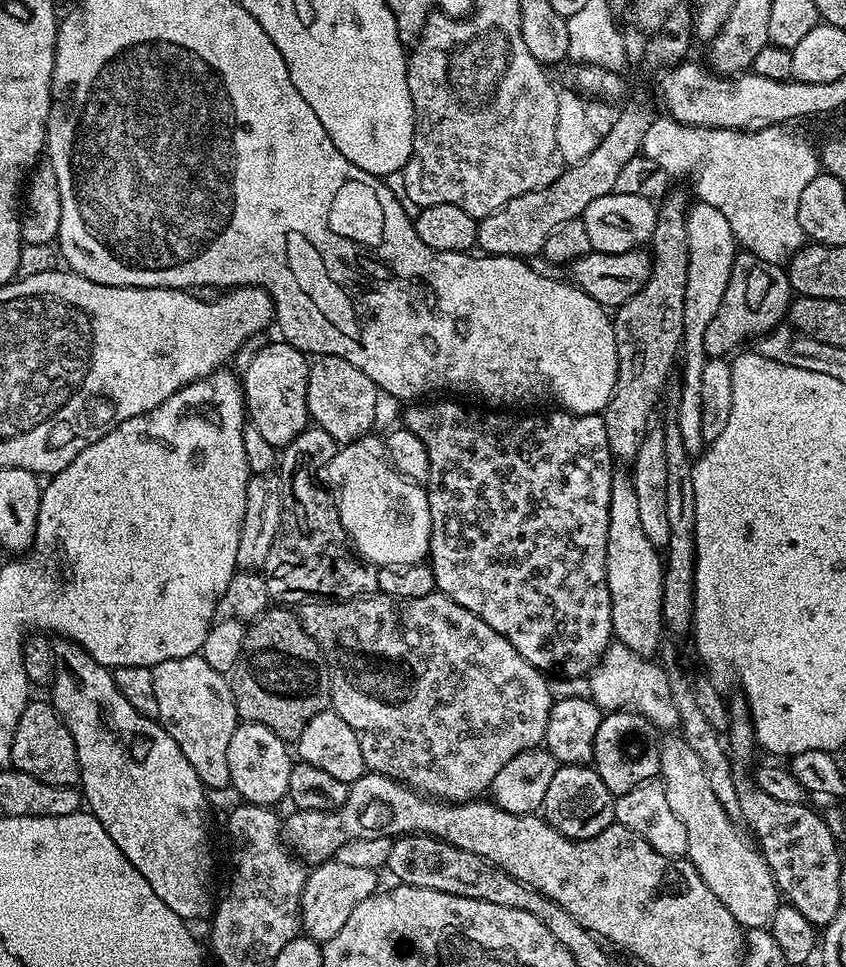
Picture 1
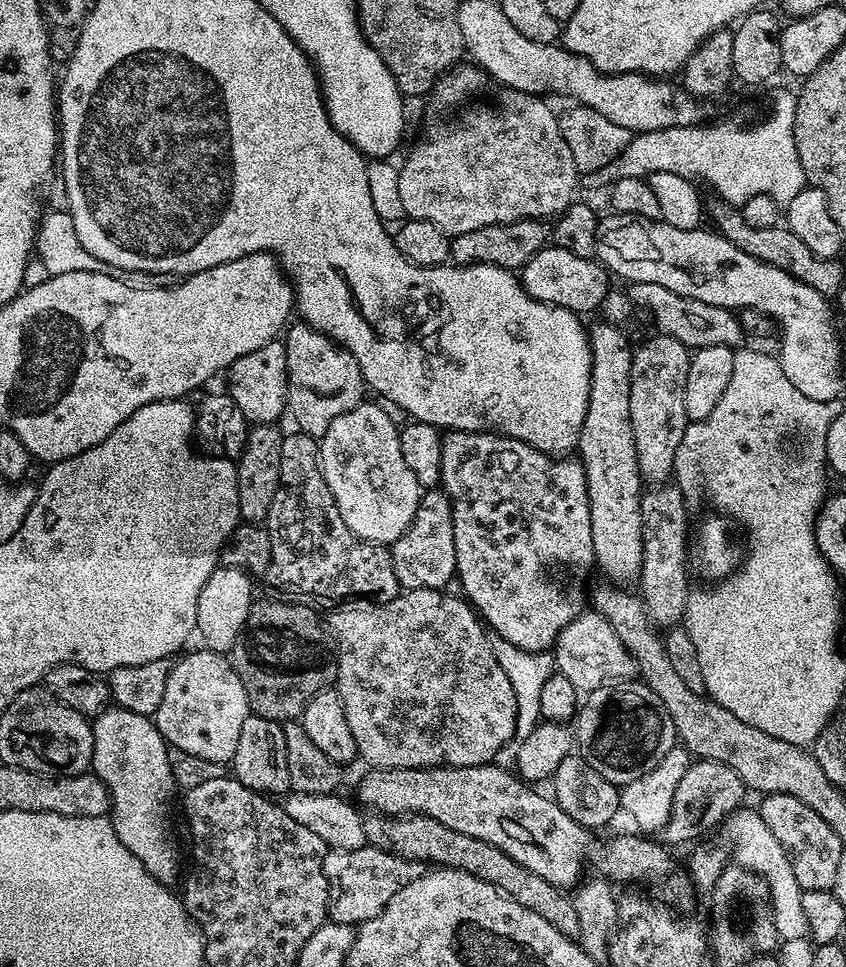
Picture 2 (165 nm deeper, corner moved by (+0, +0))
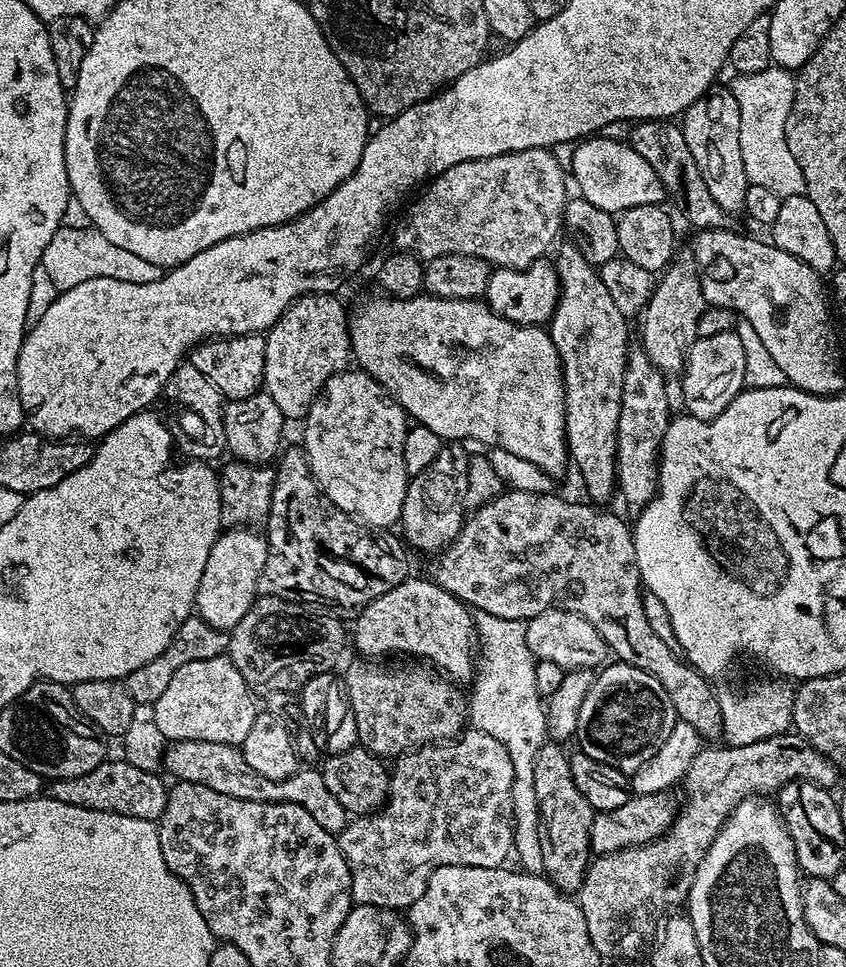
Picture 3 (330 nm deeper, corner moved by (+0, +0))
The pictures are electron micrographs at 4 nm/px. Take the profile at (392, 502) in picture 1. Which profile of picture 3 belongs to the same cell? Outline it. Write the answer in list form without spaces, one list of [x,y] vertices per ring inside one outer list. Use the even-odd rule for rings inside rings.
[[[345,370],[334,378],[330,378],[326,382],[324,391],[317,396],[316,400],[310,406],[306,417],[306,423],[308,423],[308,425],[304,428],[302,447],[304,453],[308,456],[308,465],[312,471],[312,477],[315,478],[317,484],[323,487],[325,494],[330,498],[330,502],[334,502],[334,506],[338,506],[344,512],[347,512],[349,516],[363,522],[365,525],[371,526],[373,529],[380,528],[376,530],[388,530],[384,528],[390,527],[391,524],[395,525],[397,521],[399,521],[400,515],[402,514],[402,502],[408,493],[408,481],[410,477],[406,470],[406,462],[402,458],[402,446],[406,442],[406,434],[410,427],[410,420],[405,413],[404,407],[374,379],[369,372],[363,370],[352,371],[353,370]]]

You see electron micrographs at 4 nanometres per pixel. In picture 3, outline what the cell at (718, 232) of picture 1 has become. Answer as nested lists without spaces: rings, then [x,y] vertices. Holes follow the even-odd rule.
[[[596,134],[591,137],[585,137],[573,147],[572,168],[570,164],[570,172],[574,174],[574,178],[581,192],[581,197],[588,202],[592,202],[599,209],[606,210],[613,214],[619,214],[627,209],[633,209],[634,206],[642,205],[661,205],[667,197],[667,192],[661,184],[653,169],[651,169],[646,158],[642,158],[632,146],[624,140],[617,137],[610,137],[606,134]]]

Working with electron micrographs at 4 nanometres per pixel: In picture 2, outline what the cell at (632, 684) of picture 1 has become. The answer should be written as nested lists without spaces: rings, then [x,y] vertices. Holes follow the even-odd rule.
[[[595,610],[581,612],[574,622],[560,631],[554,645],[554,659],[555,667],[574,682],[577,690],[603,688],[606,684],[629,679],[638,668],[614,626],[610,626],[608,619]]]

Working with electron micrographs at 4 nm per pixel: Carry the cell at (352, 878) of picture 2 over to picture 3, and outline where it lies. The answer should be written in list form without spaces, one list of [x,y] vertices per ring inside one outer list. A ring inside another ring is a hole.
[[[469,727],[459,738],[445,740],[438,744],[425,744],[411,752],[405,752],[402,756],[395,757],[391,765],[388,777],[390,795],[383,808],[367,814],[357,815],[349,819],[348,824],[338,833],[340,849],[350,866],[352,875],[352,899],[356,904],[366,906],[378,906],[379,908],[394,908],[407,910],[411,908],[418,898],[422,898],[422,890],[426,890],[426,882],[434,870],[442,866],[482,866],[483,868],[499,868],[504,860],[513,851],[513,819],[511,804],[511,783],[514,782],[514,769],[510,762],[510,755],[501,742],[492,738],[489,734],[479,732],[478,729]]]

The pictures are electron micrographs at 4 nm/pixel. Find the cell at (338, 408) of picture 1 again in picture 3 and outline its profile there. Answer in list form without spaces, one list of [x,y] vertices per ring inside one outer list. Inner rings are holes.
[[[311,292],[309,296],[300,296],[295,300],[293,304],[282,314],[282,318],[278,318],[278,322],[274,322],[274,326],[269,328],[266,335],[264,336],[264,341],[266,342],[266,370],[264,371],[264,386],[263,391],[268,393],[268,397],[274,402],[274,406],[278,406],[278,410],[282,410],[282,414],[289,421],[296,420],[299,418],[307,417],[310,406],[316,400],[317,396],[324,391],[326,382],[330,378],[334,378],[340,372],[345,371],[349,367],[350,361],[353,359],[352,354],[352,339],[348,333],[348,325],[350,323],[350,312],[346,307],[344,309],[344,304],[340,301],[341,297],[339,295],[333,294],[331,292]]]

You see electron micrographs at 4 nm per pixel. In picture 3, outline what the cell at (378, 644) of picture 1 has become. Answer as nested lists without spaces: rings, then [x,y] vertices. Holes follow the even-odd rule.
[[[372,658],[357,661],[342,672],[342,683],[354,710],[359,747],[381,758],[395,758],[425,744],[438,744],[461,735],[469,705],[465,693],[460,693],[453,681],[424,666],[387,668],[387,663]]]

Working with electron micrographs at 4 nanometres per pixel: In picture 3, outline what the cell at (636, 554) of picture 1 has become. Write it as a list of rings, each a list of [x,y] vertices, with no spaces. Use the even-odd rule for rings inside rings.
[[[571,242],[559,245],[560,253],[554,256],[556,272],[560,275],[560,297],[556,300],[556,309],[550,321],[552,341],[558,350],[564,371],[564,405],[566,406],[566,424],[568,434],[568,454],[571,463],[580,471],[580,480],[588,491],[587,499],[597,505],[607,505],[612,492],[617,491],[616,435],[619,426],[619,404],[622,402],[622,382],[626,371],[629,321],[614,306],[606,286],[602,286],[599,271]]]

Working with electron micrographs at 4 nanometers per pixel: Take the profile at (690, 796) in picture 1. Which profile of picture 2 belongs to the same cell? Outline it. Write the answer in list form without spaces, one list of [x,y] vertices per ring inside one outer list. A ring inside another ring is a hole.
[[[741,807],[727,817],[728,836],[736,845],[730,848],[730,856],[741,868],[749,868],[751,872],[763,878],[768,883],[768,889],[772,895],[772,917],[776,923],[776,932],[781,941],[790,938],[805,938],[808,936],[808,923],[806,913],[802,910],[802,889],[798,884],[798,878],[794,876],[794,866],[790,866],[790,858],[774,838],[770,826],[762,822],[759,811],[755,807]]]

